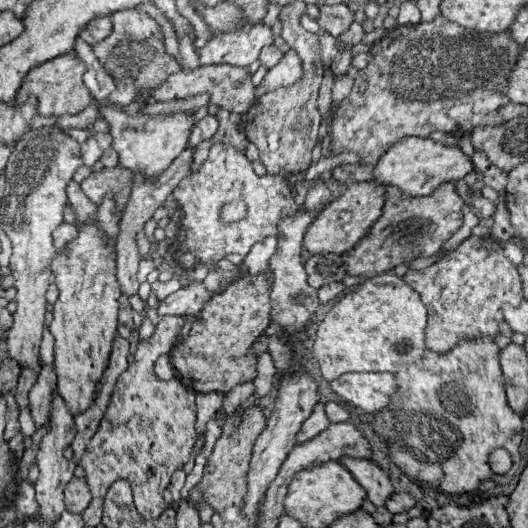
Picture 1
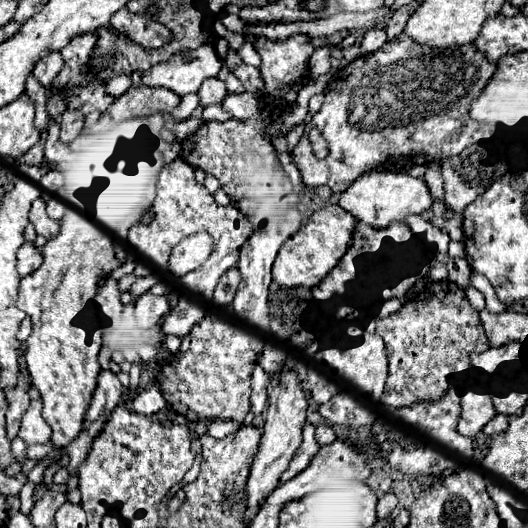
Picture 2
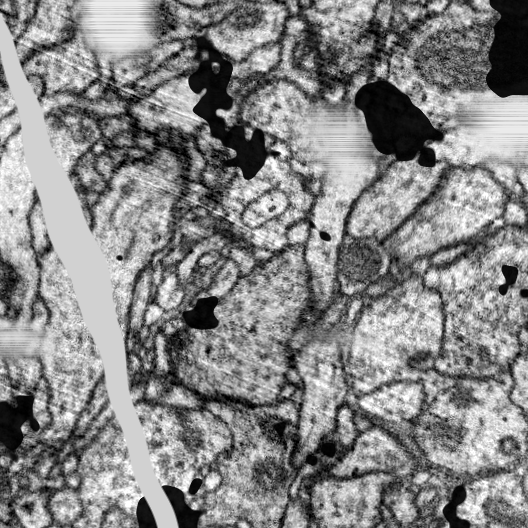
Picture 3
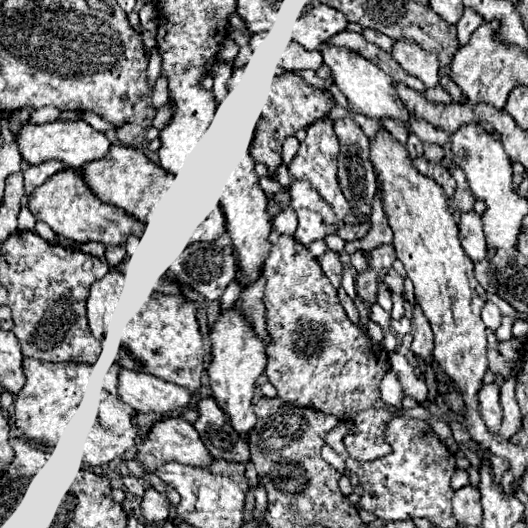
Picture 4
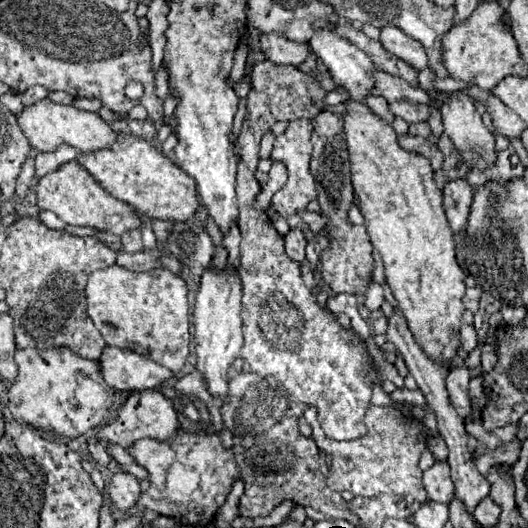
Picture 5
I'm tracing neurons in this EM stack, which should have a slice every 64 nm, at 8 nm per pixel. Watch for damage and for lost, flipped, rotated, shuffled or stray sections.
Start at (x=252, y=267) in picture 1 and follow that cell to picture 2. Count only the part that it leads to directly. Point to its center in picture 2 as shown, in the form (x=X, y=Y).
(x=225, y=295)

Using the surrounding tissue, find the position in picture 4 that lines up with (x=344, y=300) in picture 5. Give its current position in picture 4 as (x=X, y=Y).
(x=375, y=313)

